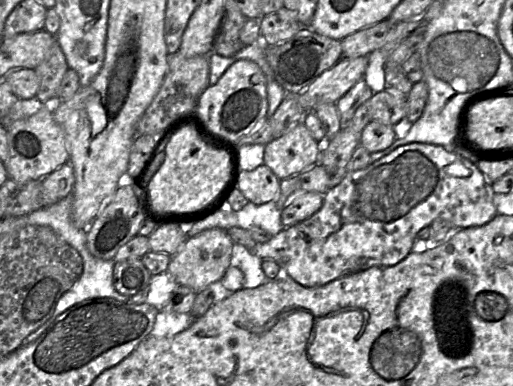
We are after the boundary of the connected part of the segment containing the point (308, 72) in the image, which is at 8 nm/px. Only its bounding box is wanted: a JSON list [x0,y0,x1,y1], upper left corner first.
[265,27,343,93]

